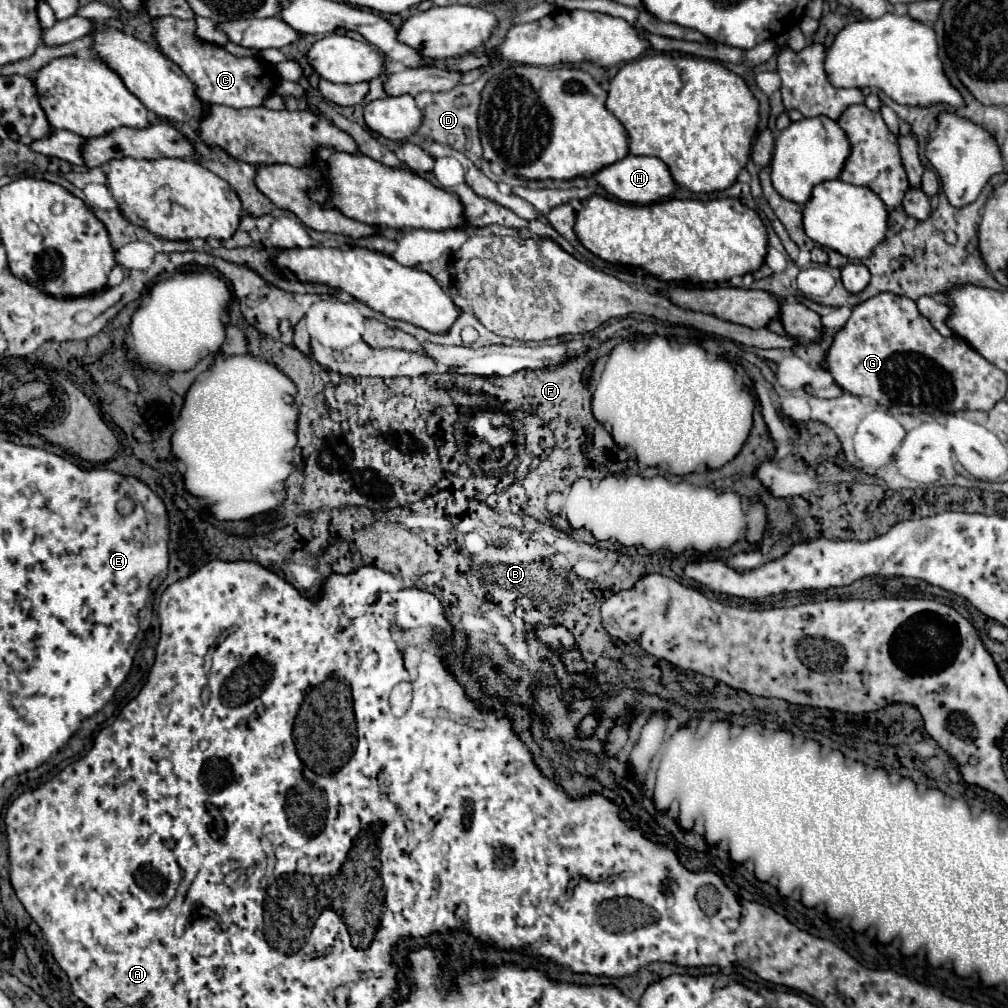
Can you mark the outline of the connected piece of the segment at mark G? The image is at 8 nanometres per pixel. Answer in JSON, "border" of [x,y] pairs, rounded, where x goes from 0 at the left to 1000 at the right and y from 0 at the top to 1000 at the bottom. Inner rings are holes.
{"border":[[[876,290],[846,306],[842,319],[828,331],[828,337],[820,349],[822,369],[830,381],[848,393],[870,397],[880,407],[892,407],[898,411],[936,411],[949,407],[983,407],[999,387],[999,371],[979,359],[951,333],[934,333],[928,325],[898,325],[914,323],[914,310],[908,300],[898,294]]]}

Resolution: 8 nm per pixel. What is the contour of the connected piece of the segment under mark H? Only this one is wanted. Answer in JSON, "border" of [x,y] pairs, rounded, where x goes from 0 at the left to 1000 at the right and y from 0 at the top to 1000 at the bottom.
{"border":[[[620,155],[618,159],[612,159],[600,167],[596,167],[592,173],[588,173],[588,179],[592,179],[606,194],[618,200],[626,202],[646,202],[656,196],[662,196],[672,185],[666,177],[666,171],[654,157],[646,155]]]}

